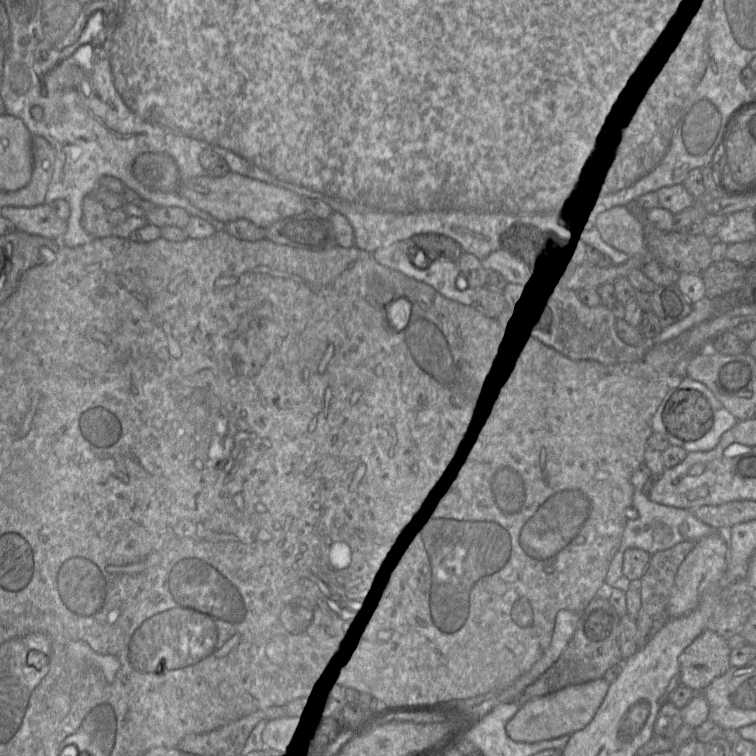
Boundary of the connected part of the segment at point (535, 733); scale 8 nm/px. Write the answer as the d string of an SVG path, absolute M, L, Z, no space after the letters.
M604 678L563 687L523 704L506 724L507 735L516 742L535 743L571 735L585 728L596 715L610 683Z

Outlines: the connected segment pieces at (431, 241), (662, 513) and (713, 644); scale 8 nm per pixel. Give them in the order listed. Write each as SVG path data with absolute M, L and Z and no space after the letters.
M422 233L405 241L411 241L412 243L412 260L414 260L415 252L425 254L424 259L444 259L455 264L462 254L460 245L443 235Z
M634 490L632 507L638 511L638 517L633 520L628 519L626 522L619 549L614 555L607 571L605 578L606 588L612 588L624 579L622 568L624 553L627 549L638 548L652 555L684 541L697 542L701 538L715 532L712 527L700 521L691 510L653 502L642 490Z
M705 629L678 657L681 685L702 692L730 668L731 650L725 638Z

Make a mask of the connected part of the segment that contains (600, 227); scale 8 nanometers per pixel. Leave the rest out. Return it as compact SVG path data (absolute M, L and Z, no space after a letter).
M627 207L602 214L597 221L597 231L607 245L629 257L647 255L643 226Z

